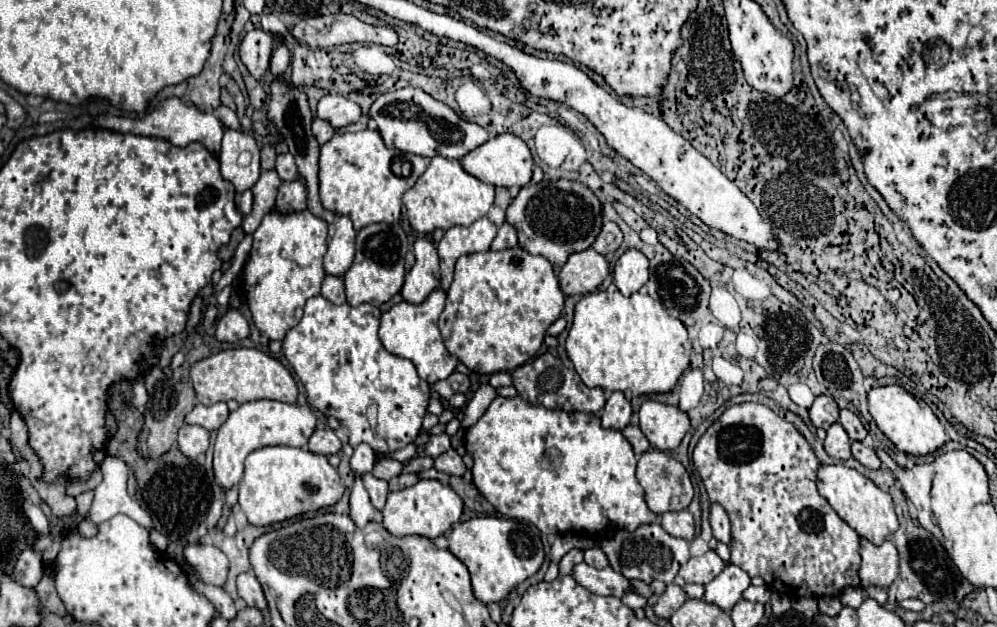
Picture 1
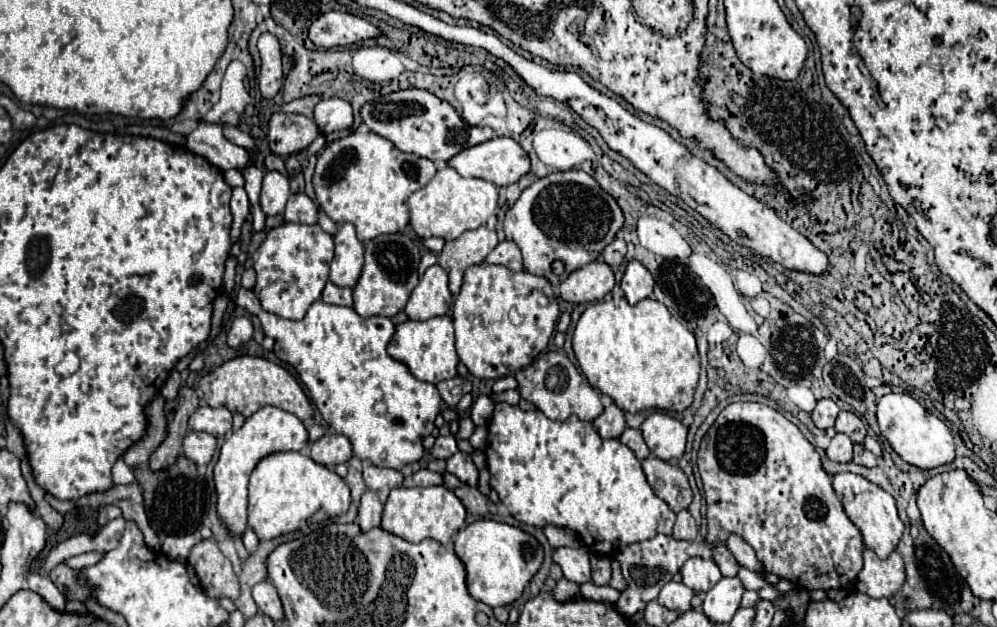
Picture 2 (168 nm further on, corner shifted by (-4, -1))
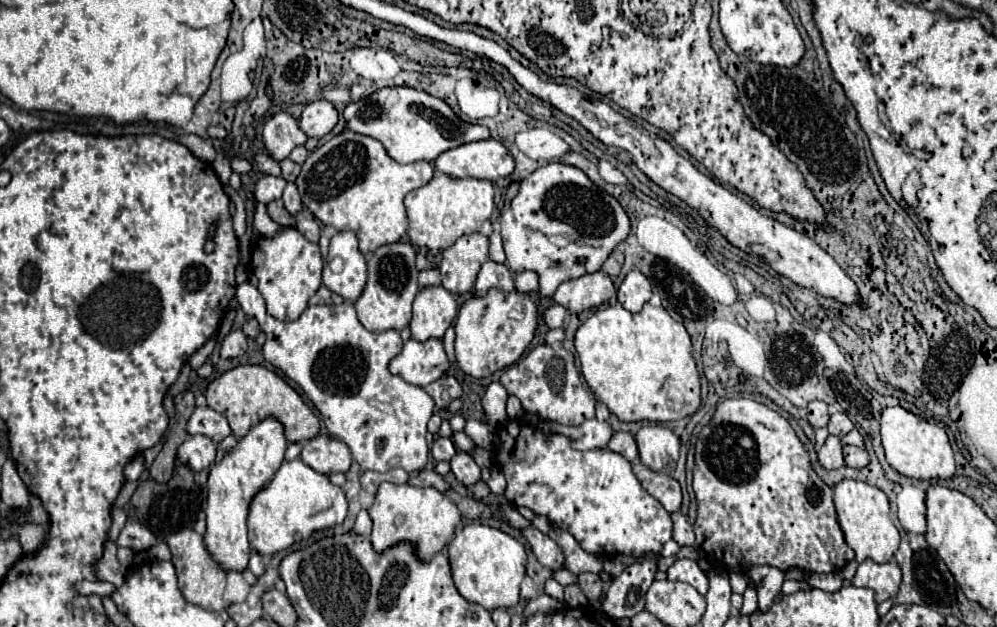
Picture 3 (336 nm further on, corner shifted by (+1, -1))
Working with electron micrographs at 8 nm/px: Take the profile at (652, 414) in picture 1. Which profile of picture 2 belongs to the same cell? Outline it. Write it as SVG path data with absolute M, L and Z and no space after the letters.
M656 411L644 419L640 431L644 435L646 445L658 459L672 461L682 457L686 447L688 427L680 419Z

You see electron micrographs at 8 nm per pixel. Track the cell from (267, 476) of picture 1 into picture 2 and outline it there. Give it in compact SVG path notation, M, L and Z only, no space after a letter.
M280 451L270 453L254 467L250 475L248 485L248 525L254 529L258 539L274 539L282 533L298 531L310 523L310 517L318 513L318 521L326 517L338 517L344 511L348 511L350 505L350 491L348 485L340 475L336 475L334 469L316 463L312 457L300 453L300 451Z

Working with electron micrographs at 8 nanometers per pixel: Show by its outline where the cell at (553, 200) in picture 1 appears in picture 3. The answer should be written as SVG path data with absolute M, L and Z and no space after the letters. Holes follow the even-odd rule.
M547 163L547 165L539 167L537 171L533 171L529 177L525 177L519 183L519 193L511 201L511 207L501 213L499 225L501 225L501 235L503 235L503 243L505 243L505 253L507 253L507 267L513 273L521 273L525 269L535 271L539 275L539 297L551 297L555 293L555 289L559 287L559 283L599 271L601 263L607 259L607 255L629 235L629 217L623 211L623 207L619 205L619 201L615 197L611 197L607 191L593 185L581 169L577 169L573 165L565 165L565 163ZM545 235L547 237L565 237L567 241L575 241L575 243L557 247Z

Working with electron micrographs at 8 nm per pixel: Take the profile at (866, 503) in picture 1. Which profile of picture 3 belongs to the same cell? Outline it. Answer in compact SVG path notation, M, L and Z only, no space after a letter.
M843 479L841 483L835 485L833 501L835 501L835 509L837 509L837 521L841 525L845 541L855 552L855 559L842 570L843 579L852 580L863 559L873 559L875 563L891 561L895 551L899 549L899 531L893 525L893 521L889 519L887 495L881 489L871 487L863 481Z

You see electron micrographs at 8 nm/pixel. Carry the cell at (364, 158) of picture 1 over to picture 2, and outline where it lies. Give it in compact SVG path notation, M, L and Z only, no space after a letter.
M356 129L322 151L314 171L314 191L322 211L334 223L354 223L358 239L368 241L384 233L404 231L408 225L406 199L424 187L434 173L436 167L430 159L402 153L388 139L368 129Z

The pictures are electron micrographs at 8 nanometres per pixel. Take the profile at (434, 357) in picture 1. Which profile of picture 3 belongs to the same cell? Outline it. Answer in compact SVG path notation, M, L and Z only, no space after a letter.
M409 339L403 351L389 363L389 369L413 385L425 387L449 371L449 359L441 339L429 339L425 343Z

